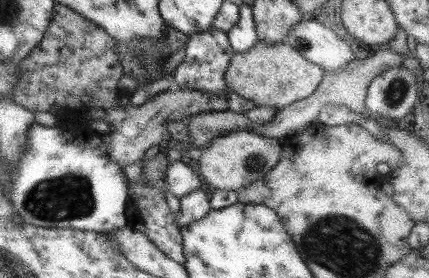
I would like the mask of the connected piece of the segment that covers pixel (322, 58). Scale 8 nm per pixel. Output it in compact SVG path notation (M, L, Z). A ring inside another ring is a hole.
M304 17L287 33L284 42L325 72L343 69L354 58L351 48L321 17Z

